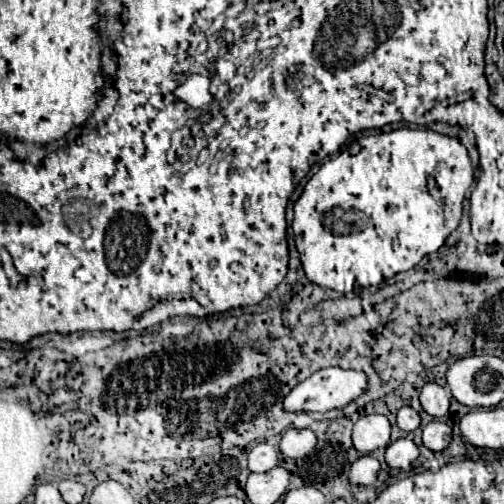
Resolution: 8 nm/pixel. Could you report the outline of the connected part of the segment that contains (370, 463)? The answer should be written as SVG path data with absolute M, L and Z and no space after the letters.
M361 456L351 464L349 472L349 482L359 484L359 486L369 486L375 482L379 472L379 462L373 456Z

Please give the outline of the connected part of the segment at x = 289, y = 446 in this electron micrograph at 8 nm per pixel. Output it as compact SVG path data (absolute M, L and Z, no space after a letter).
M289 430L283 434L281 438L281 452L287 456L287 458L303 458L307 456L317 444L317 438L311 430Z

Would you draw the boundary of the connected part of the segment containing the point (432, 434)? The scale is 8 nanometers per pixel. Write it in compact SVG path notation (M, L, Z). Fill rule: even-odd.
M431 420L423 428L423 444L433 452L445 450L451 444L451 426L443 420Z

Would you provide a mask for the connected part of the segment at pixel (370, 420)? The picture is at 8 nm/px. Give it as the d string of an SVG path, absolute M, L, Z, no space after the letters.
M365 414L355 422L353 446L359 454L369 454L375 448L387 446L391 424L383 414Z

